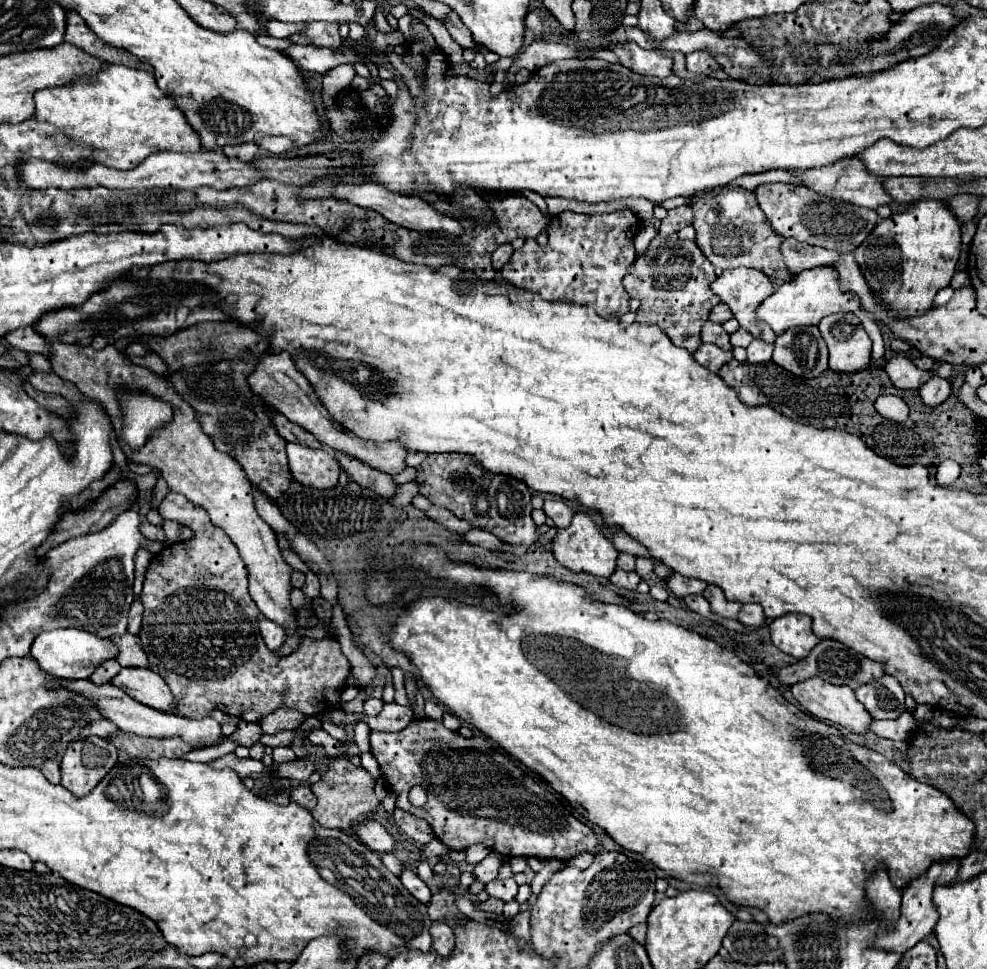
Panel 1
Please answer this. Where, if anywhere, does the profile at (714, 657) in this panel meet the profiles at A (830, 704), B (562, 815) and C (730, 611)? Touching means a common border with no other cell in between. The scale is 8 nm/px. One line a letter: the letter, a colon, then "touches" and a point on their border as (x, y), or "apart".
A: touches (813, 716)
B: touches (490, 739)
C: apart

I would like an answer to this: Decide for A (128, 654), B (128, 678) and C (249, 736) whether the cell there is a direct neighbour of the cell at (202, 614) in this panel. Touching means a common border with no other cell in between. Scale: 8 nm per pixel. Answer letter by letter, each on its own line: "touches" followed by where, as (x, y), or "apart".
A: touches (144, 652)
B: touches (166, 685)
C: touches (248, 721)

